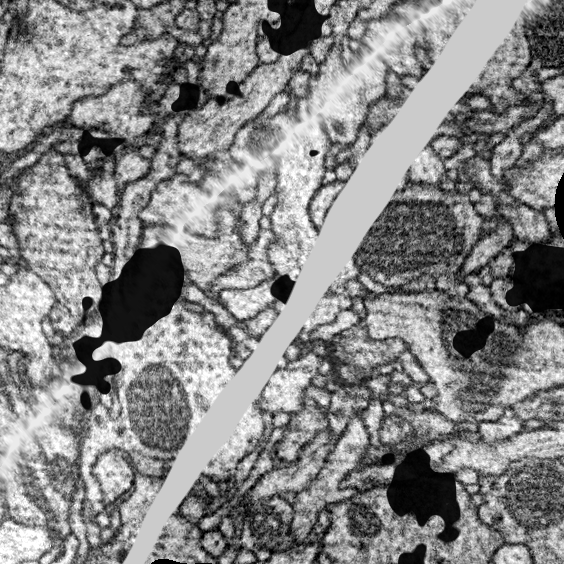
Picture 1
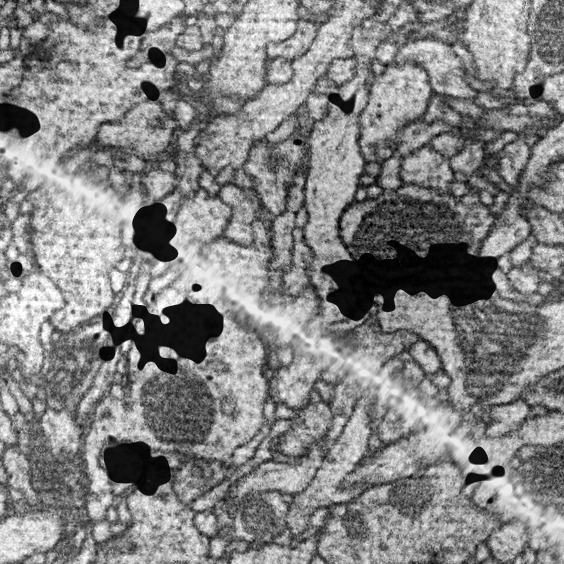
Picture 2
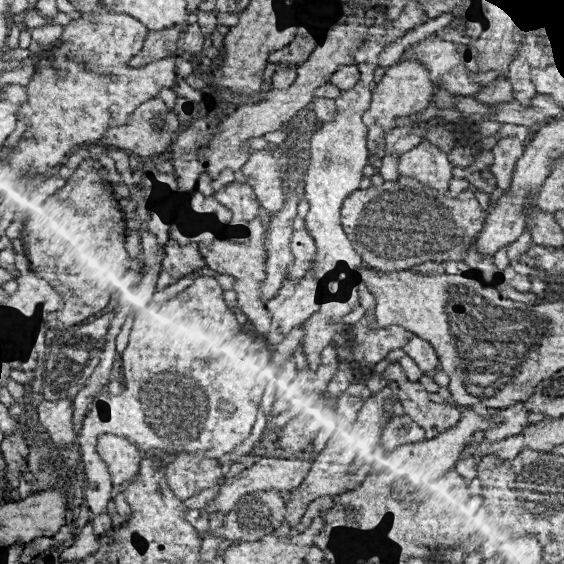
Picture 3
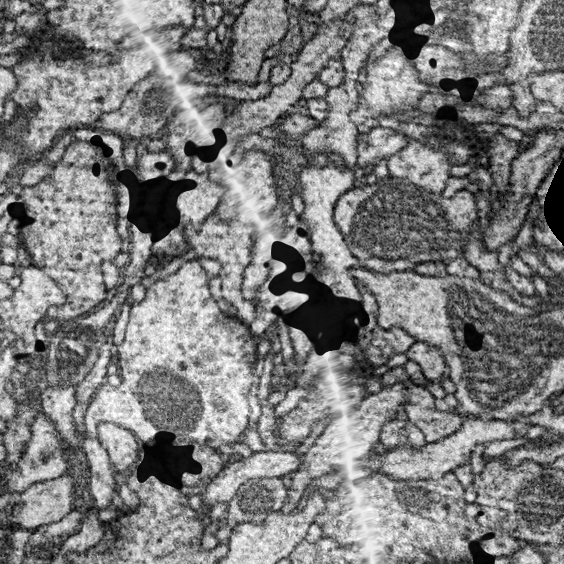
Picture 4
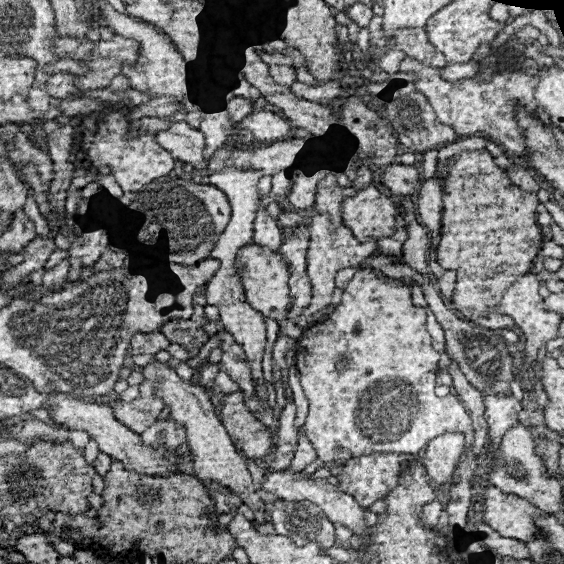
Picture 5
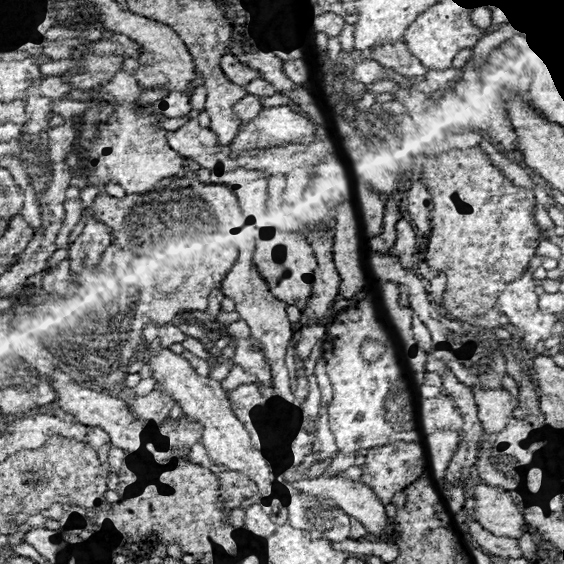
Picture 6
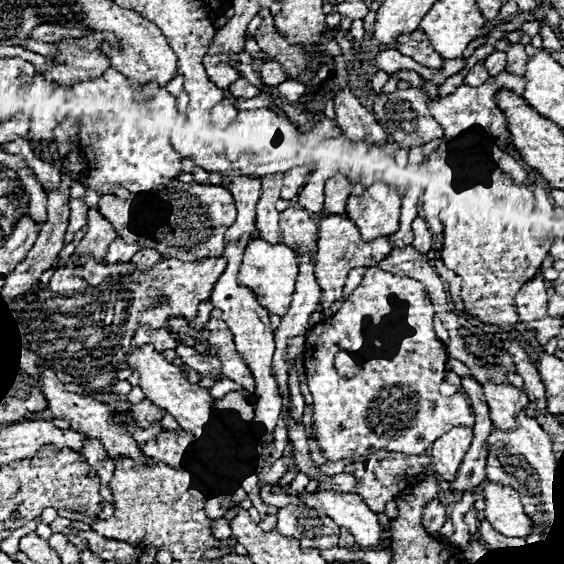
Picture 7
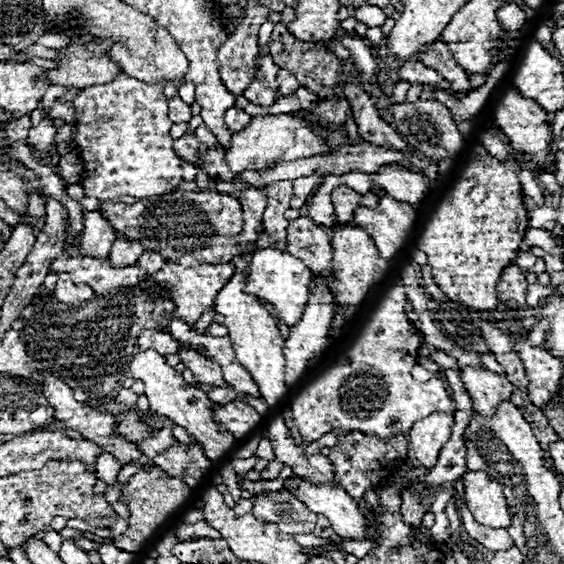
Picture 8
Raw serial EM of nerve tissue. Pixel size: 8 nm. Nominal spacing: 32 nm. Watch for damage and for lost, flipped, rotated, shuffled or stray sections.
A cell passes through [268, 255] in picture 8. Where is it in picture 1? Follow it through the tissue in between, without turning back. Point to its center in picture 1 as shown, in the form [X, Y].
[242, 304]

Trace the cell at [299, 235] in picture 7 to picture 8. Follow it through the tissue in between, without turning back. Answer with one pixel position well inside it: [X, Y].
[308, 240]

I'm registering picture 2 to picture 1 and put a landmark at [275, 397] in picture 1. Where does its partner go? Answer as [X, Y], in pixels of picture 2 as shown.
[279, 391]

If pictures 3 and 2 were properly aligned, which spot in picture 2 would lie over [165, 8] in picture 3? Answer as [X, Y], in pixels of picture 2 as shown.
[162, 8]

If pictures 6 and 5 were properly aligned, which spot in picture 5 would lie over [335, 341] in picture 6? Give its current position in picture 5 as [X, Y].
[307, 352]

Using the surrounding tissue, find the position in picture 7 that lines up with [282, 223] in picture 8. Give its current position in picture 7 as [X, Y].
[273, 213]

